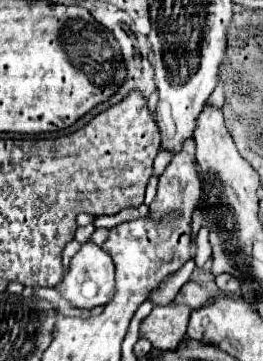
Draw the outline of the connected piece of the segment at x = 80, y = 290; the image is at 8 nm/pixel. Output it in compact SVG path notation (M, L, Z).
M85 242L81 250L73 256L69 272L63 274L63 280L59 284L59 294L63 294L69 302L73 302L81 310L91 310L95 306L105 306L115 292L115 268L107 252L103 252L99 246Z

